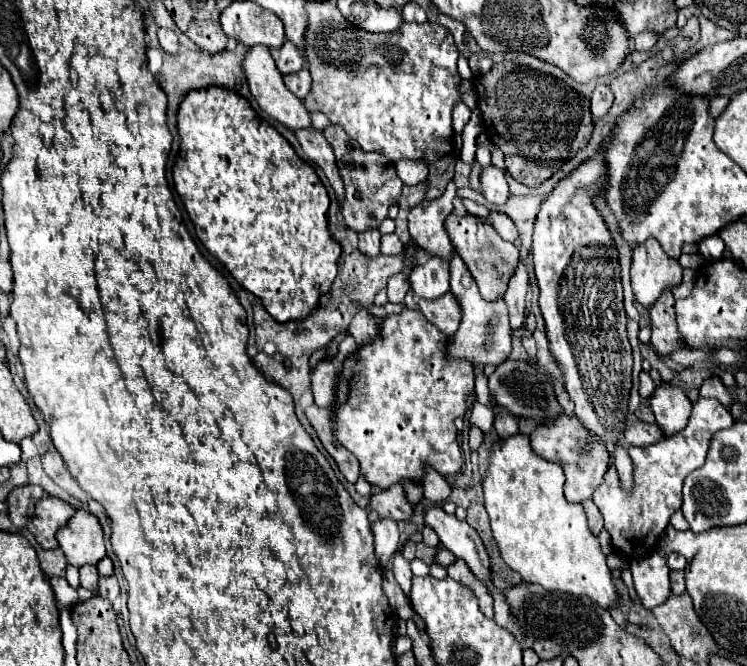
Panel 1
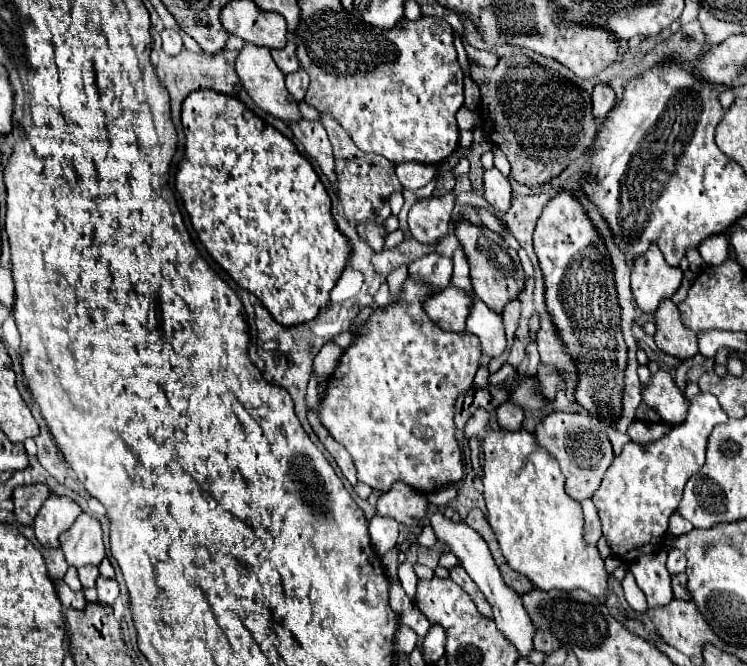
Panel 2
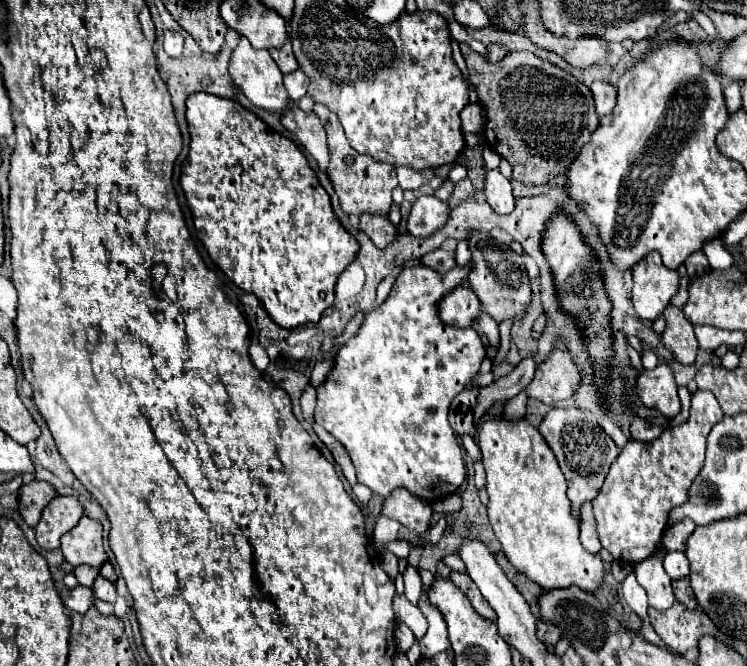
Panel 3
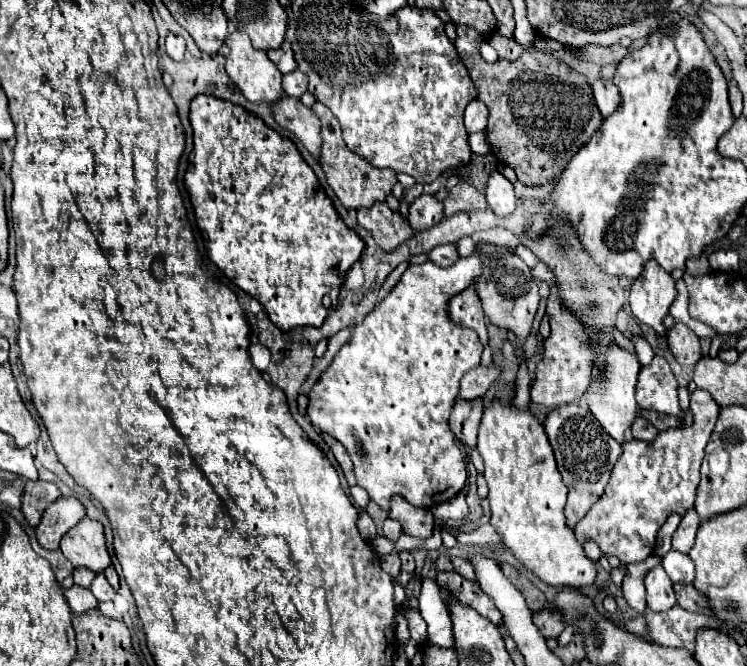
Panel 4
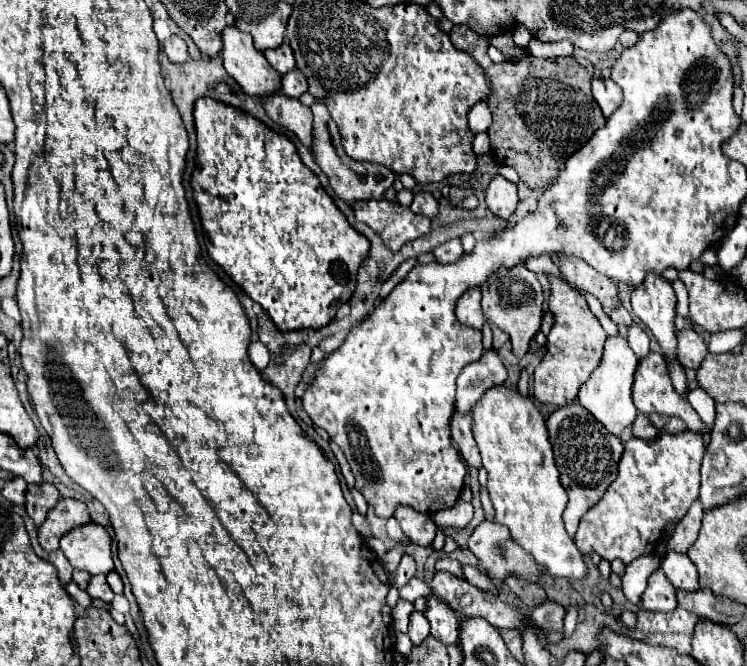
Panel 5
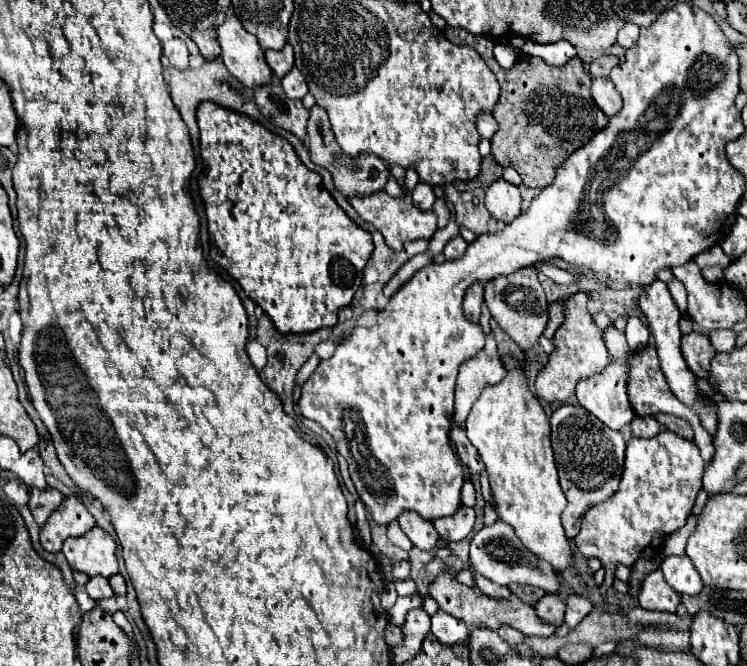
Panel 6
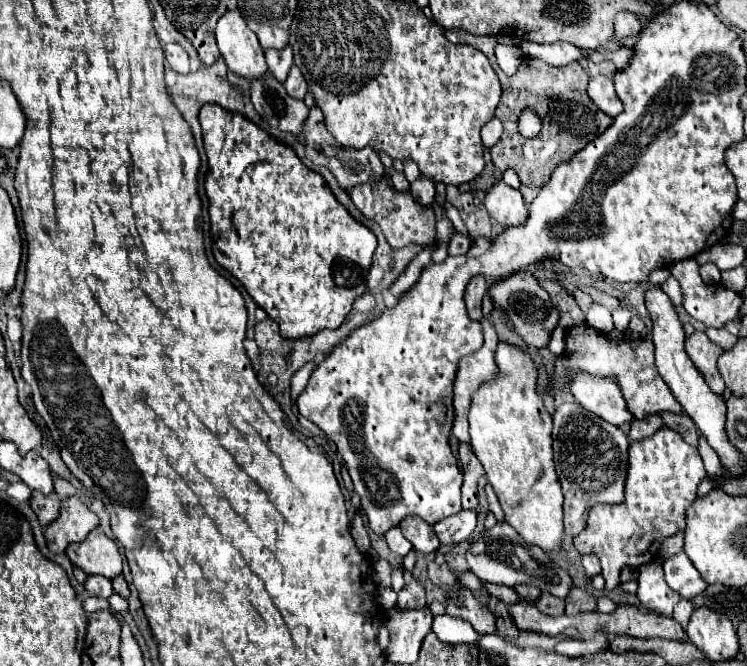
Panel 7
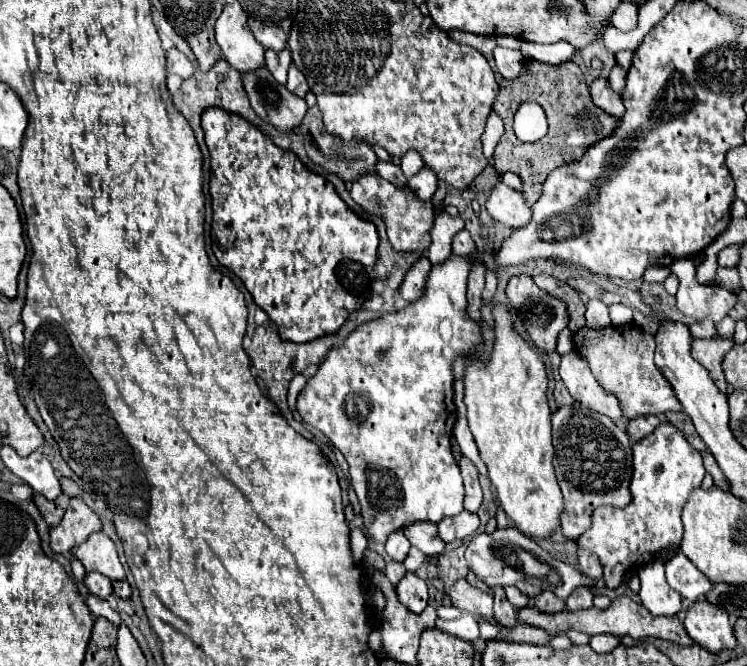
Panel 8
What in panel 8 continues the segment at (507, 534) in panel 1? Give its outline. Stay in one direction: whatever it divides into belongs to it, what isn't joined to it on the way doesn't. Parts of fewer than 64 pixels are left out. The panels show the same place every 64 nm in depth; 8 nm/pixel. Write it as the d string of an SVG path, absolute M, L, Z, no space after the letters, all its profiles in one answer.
M504 306L494 310L494 320L496 344L488 366L474 364L464 378L468 426L506 516L524 536L550 540L554 528L560 526L562 492L552 466L546 368L542 358L512 330L512 318Z

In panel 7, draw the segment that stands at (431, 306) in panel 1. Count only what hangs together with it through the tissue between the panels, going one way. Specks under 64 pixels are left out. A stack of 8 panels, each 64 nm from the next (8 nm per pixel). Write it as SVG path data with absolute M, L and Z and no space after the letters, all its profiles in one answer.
M474 276L470 280L470 284L466 286L466 308L468 308L468 316L472 320L480 320L482 318L482 298L486 294L488 286L486 280L482 276Z

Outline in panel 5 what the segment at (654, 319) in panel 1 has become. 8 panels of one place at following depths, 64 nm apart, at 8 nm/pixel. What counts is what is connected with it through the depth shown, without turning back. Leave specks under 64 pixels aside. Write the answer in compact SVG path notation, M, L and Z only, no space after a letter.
M684 328L678 330L678 348L676 348L676 358L684 368L692 368L696 370L700 366L700 362L704 360L704 356L708 354L708 346L704 344L704 340L700 338L698 332L694 332L692 328Z

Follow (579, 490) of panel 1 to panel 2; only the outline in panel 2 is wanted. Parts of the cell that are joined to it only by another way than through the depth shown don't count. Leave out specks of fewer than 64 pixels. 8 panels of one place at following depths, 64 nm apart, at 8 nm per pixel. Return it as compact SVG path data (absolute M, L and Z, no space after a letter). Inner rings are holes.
M552 412L544 416L542 422L536 426L534 438L540 448L550 452L558 460L562 474L566 476L566 494L578 502L582 502L584 498L592 498L592 494L598 490L602 482L604 472L614 460L612 444L608 440L604 426L580 412L574 414ZM588 428L590 428L590 444L588 444Z

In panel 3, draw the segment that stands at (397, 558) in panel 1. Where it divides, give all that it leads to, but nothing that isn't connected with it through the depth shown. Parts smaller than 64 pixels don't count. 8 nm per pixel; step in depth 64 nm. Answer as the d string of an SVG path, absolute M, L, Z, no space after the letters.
M406 566L402 572L402 578L404 578L404 594L408 596L408 600L412 600L412 604L417 605L422 594L422 580L418 570L412 566Z

